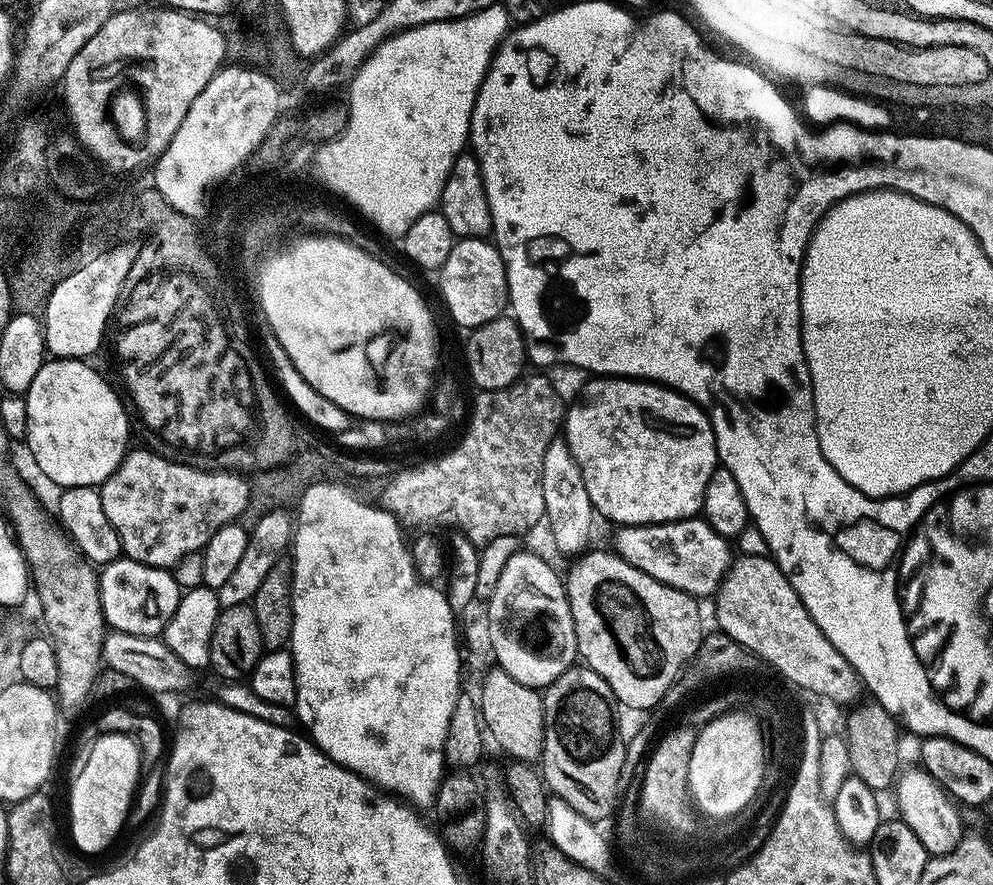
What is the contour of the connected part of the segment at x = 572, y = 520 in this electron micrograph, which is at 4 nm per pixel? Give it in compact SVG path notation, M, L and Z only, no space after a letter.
M562 436L552 439L550 446L546 448L542 460L542 492L545 514L550 518L558 550L565 556L583 553L589 547L594 509L586 491L582 470L574 460L569 444Z

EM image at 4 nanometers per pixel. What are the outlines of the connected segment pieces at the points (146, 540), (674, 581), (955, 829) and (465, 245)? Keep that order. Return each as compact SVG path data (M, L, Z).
M133 447L128 455L124 457L124 461L120 464L118 470L110 478L106 478L104 484L99 485L102 506L106 510L106 518L110 518L110 526L114 526L114 530L118 530L120 551L127 559L142 562L146 566L154 566L155 568L175 569L176 565L182 562L187 555L192 555L195 552L203 553L206 542L210 542L210 538L214 538L214 534L218 534L218 530L222 530L222 526L239 521L247 509L249 500L252 497L252 490L249 481L241 473L231 470L201 468L191 462L176 460L167 460L166 457L159 456L156 452L147 452L144 448Z
M689 518L687 520L671 520L665 524L630 524L617 529L615 551L626 562L662 582L666 586L674 586L678 590L697 598L715 597L720 591L720 583L724 575L732 567L734 553L728 549L729 541L716 533L703 518Z
M905 767L897 775L894 788L896 808L900 811L897 813L899 819L904 820L906 826L914 830L914 834L918 834L918 842L926 846L929 857L941 856L952 850L954 846L958 846L960 837L965 835L966 828L960 821L961 809L957 801L945 792L941 784L937 784L936 779L929 772L925 772L923 767L915 767Z
M460 238L450 250L450 258L438 270L440 276L440 296L452 315L452 320L463 330L471 330L482 326L491 320L497 320L499 316L505 315L509 307L508 302L508 269L502 262L500 251L496 249L495 243L488 238Z

